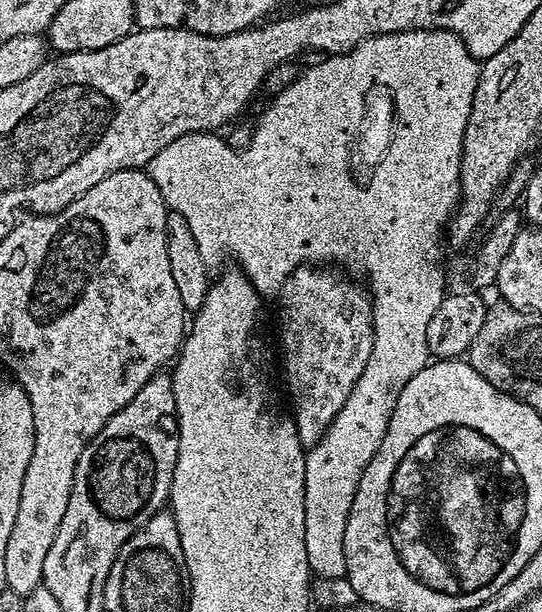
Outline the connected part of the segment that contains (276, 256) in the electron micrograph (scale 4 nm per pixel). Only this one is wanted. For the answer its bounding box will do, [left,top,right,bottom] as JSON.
[147,30,481,579]

